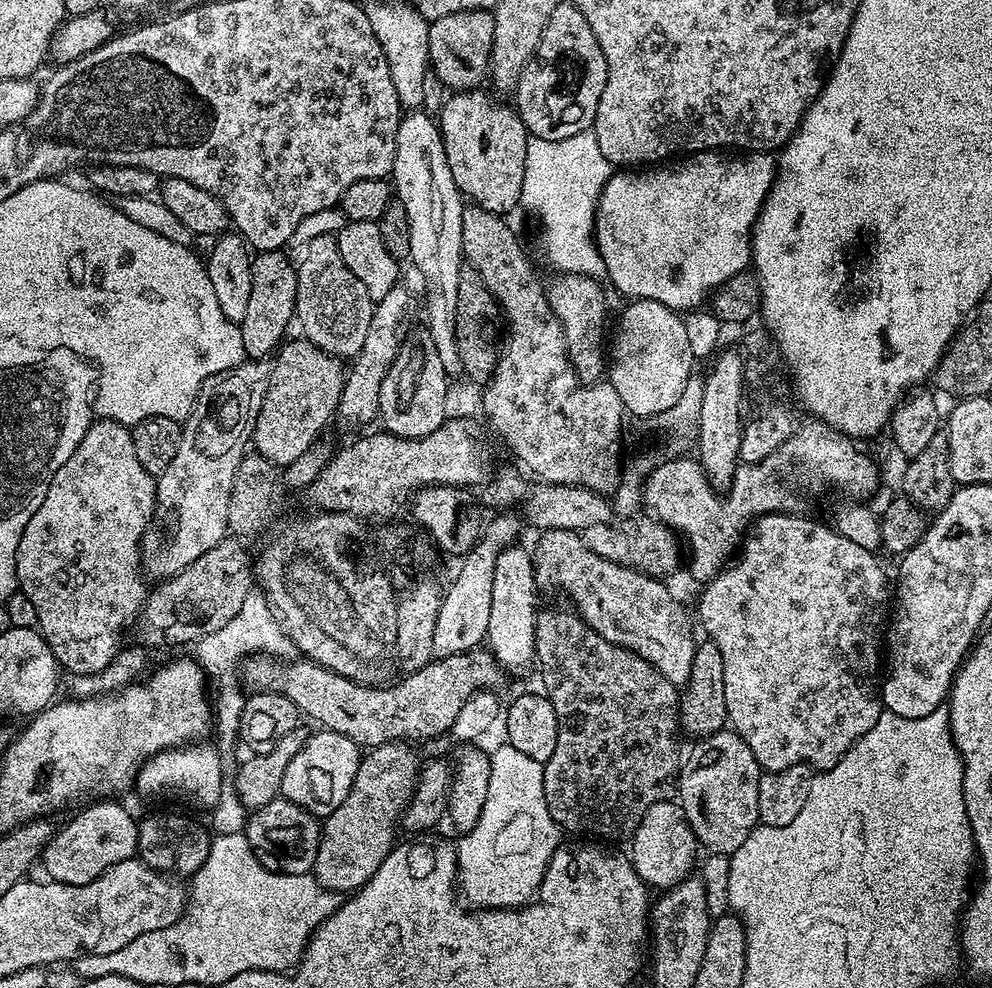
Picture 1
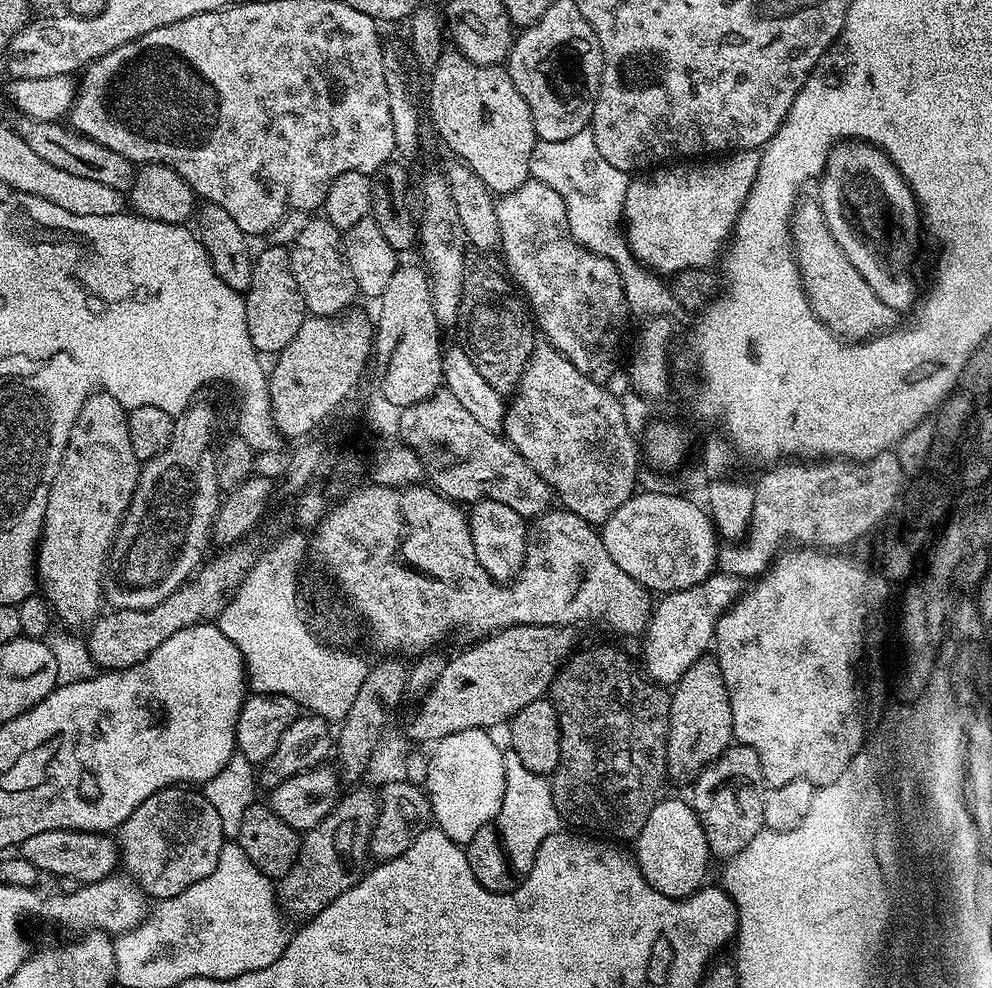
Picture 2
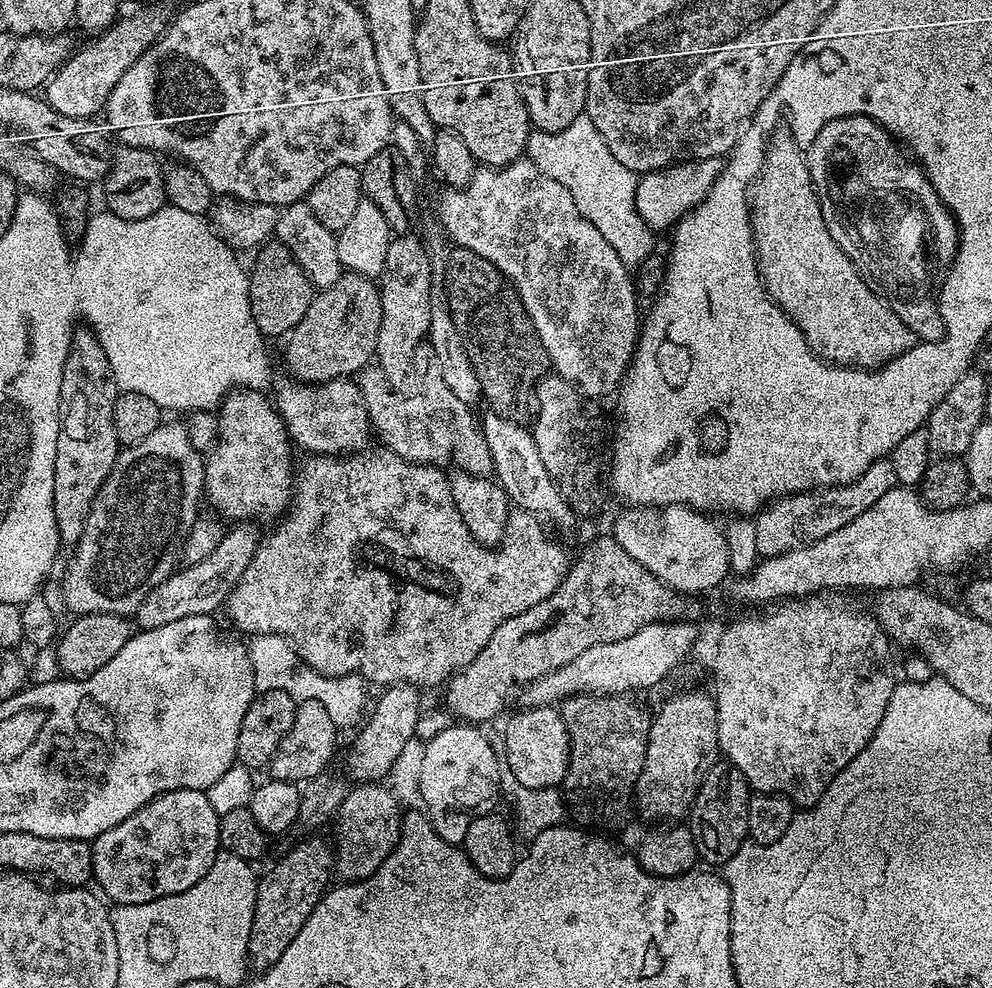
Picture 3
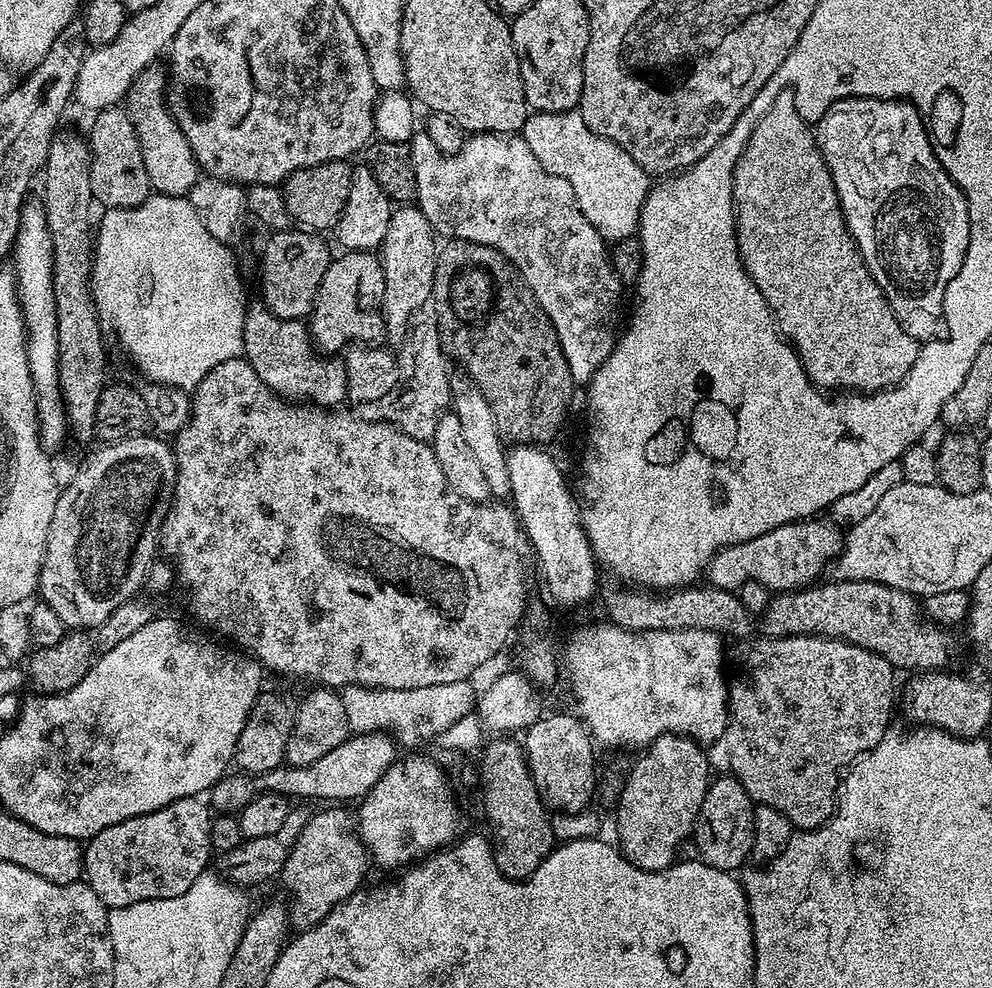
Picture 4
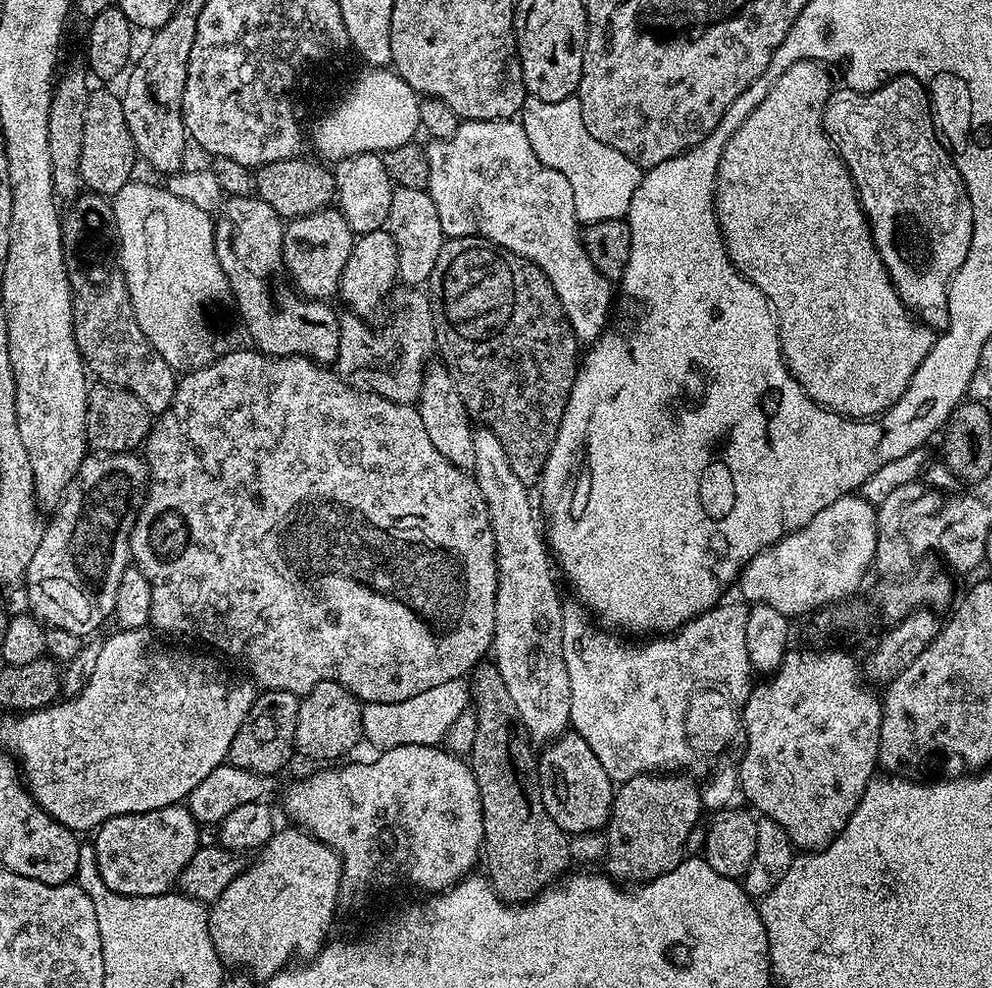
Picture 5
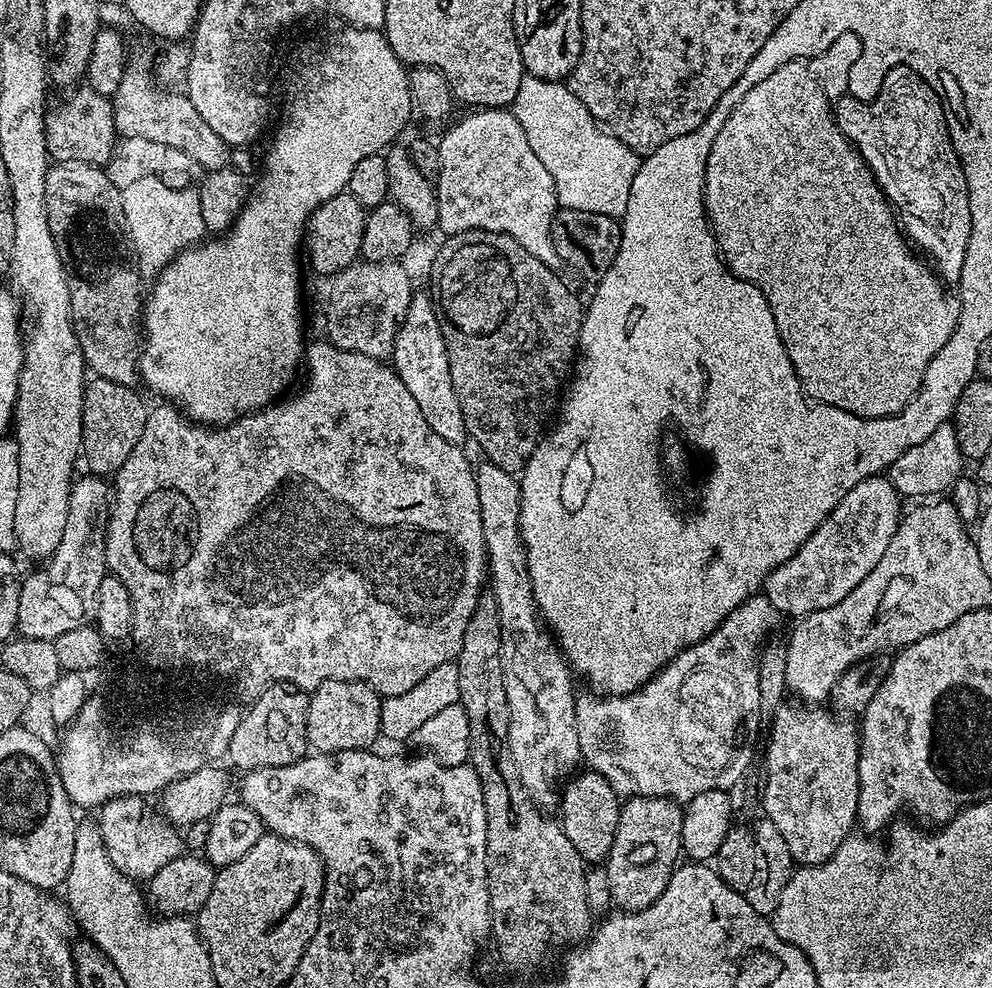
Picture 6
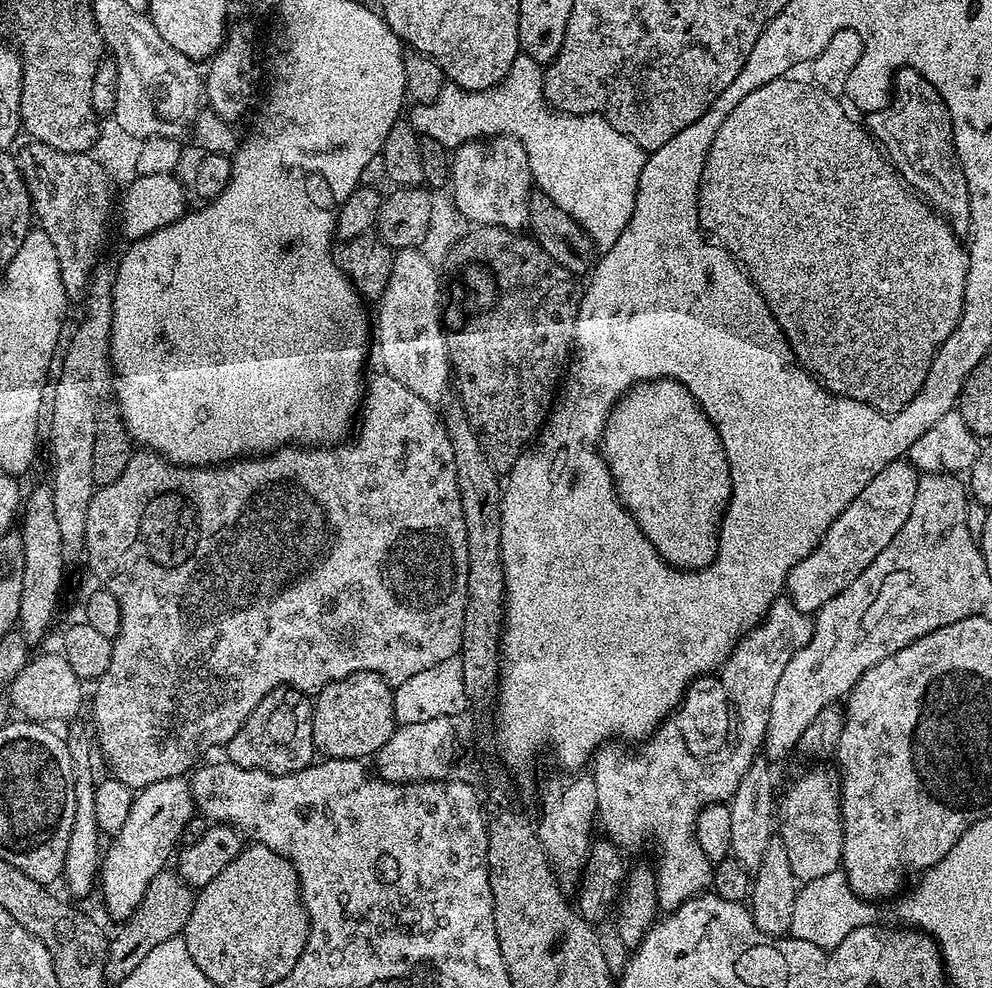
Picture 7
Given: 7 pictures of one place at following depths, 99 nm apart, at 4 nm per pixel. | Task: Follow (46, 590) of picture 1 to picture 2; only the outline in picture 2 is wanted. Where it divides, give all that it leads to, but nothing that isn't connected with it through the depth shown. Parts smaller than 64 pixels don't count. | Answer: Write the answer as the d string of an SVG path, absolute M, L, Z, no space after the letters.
M93 392L74 418L58 474L54 474L34 561L39 591L65 629L79 630L101 615L104 563L109 563L112 542L132 501L141 467L130 446L128 412L109 392Z

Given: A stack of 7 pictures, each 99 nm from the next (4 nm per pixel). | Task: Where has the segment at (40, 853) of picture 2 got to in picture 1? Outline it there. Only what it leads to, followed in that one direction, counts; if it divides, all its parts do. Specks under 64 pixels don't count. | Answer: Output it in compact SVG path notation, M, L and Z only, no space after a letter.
M112 798L105 799L103 802L92 802L84 808L69 824L64 824L55 829L50 838L50 842L44 848L42 865L48 871L47 879L58 884L73 884L82 886L94 882L106 870L118 866L118 862L126 862L137 855L139 846L139 823L137 817L132 817L126 809Z

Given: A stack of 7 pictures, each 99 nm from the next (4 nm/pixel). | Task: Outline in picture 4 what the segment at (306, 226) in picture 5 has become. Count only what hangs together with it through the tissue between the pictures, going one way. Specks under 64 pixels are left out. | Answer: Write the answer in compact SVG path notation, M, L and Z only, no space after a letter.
M307 230L272 232L269 237L260 256L259 299L278 318L304 320L311 317L318 286L330 263L327 246L317 233Z

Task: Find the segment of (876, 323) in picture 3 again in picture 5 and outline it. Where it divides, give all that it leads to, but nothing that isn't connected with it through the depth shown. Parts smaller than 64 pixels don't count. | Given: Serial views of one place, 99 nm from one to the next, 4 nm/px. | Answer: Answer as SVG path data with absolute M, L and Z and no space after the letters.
M799 60L770 86L766 98L758 102L758 106L734 130L734 138L726 142L722 150L722 162L718 162L718 174L716 175L716 217L720 223L720 233L724 239L724 245L728 251L730 262L735 266L736 271L758 290L768 300L768 305L772 307L772 315L776 318L776 329L780 335L780 349L784 355L784 361L788 364L788 369L792 372L797 382L802 386L802 390L811 398L814 403L821 404L829 412L837 412L840 416L849 418L875 418L881 412L894 406L902 394L910 386L918 366L930 354L934 342L938 338L937 333L926 324L917 322L910 309L900 300L896 292L896 287L892 285L890 274L882 262L882 258L876 249L876 243L872 237L872 228L868 224L868 217L864 214L864 208L860 205L860 196L856 193L856 183L852 180L852 175L848 173L848 168L840 153L836 151L828 133L824 130L824 107L828 104L828 97L834 91L834 83L828 77L829 69L823 63L814 60Z

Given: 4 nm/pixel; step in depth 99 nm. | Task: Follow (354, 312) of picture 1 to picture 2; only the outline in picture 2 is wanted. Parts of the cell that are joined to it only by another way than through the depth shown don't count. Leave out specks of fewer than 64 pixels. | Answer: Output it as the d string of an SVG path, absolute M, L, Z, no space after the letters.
M323 218L309 219L306 230L298 234L298 238L290 246L290 251L294 278L298 278L304 307L311 315L339 316L353 307L352 299L357 299L358 293L354 274L350 274L350 266L346 266L341 229Z

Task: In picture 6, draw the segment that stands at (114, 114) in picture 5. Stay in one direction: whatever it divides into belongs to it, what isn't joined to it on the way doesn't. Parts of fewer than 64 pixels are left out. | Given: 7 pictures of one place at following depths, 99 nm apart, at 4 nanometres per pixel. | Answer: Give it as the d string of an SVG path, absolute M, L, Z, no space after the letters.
M87 86L77 87L65 96L68 97L57 108L49 107L44 113L44 133L49 157L66 164L107 165L118 143L111 99Z

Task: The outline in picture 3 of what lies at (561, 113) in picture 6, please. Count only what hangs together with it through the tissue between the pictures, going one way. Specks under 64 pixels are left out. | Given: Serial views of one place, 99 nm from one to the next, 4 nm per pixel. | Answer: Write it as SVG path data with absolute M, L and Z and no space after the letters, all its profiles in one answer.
M587 114L574 118L566 130L557 132L528 133L527 159L538 166L546 178L554 178L554 182L562 182L566 190L570 190L570 198L574 198L574 206L614 246L614 254L622 258L622 262L629 270L635 270L653 255L653 229L638 214L636 209L637 173L631 172L614 154L610 154L610 146L598 134L594 122L590 122Z

